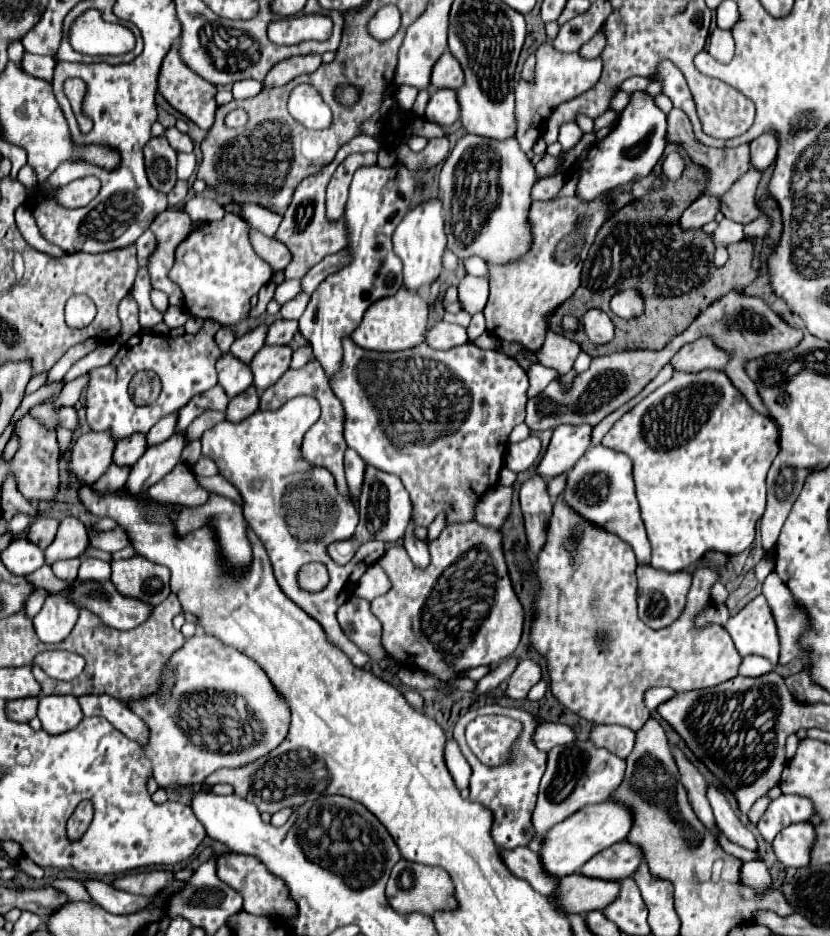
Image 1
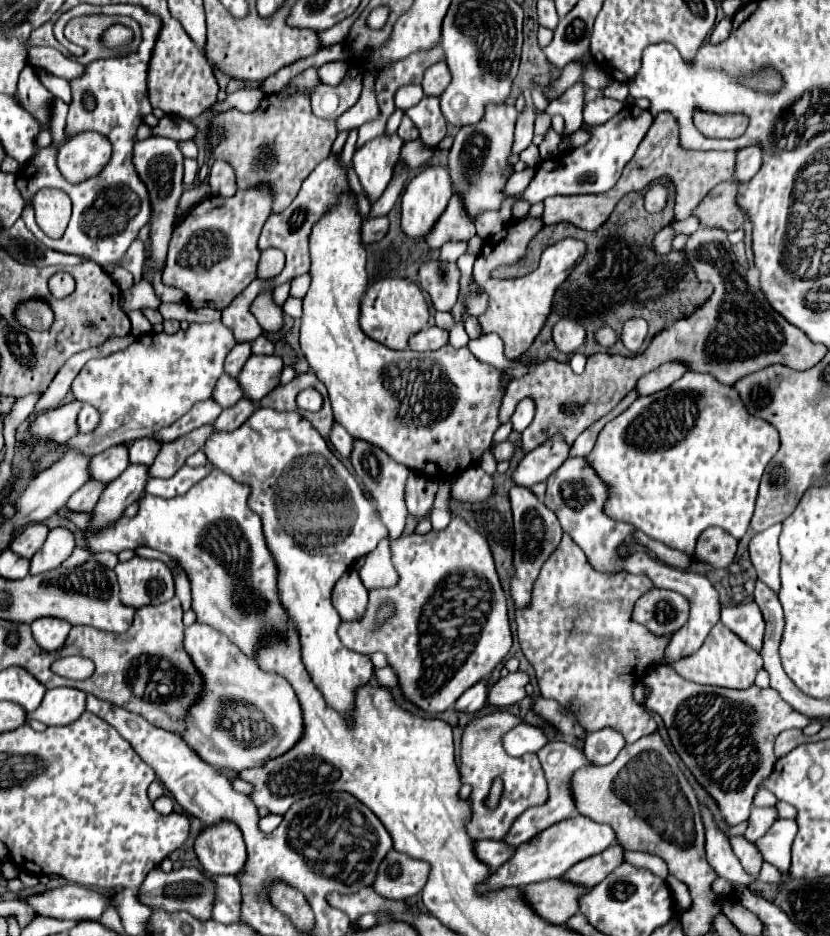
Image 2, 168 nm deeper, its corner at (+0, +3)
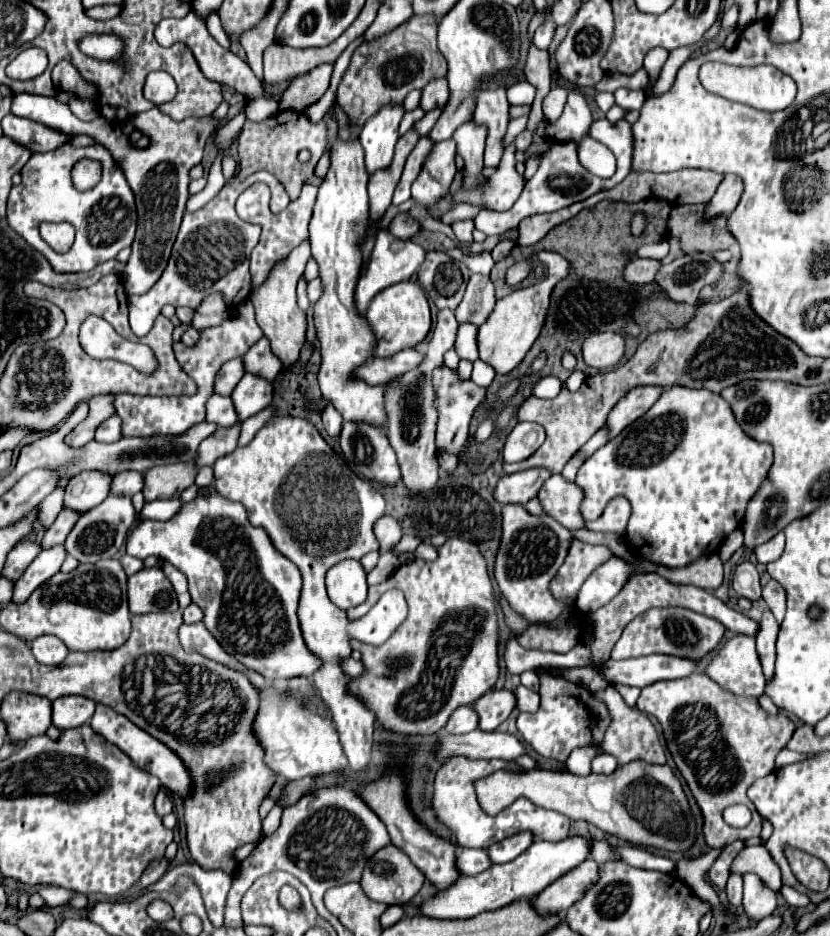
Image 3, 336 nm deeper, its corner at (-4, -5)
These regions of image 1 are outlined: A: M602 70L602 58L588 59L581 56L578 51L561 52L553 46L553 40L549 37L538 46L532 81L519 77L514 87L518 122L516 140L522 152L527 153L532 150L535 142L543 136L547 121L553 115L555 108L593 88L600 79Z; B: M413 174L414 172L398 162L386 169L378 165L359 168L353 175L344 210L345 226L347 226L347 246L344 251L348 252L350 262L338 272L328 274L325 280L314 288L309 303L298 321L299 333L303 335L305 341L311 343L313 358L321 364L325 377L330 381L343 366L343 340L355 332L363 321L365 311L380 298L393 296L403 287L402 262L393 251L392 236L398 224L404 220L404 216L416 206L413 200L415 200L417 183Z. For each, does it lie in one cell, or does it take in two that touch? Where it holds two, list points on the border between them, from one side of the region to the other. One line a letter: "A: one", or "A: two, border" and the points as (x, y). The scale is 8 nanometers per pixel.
A: one
B: one

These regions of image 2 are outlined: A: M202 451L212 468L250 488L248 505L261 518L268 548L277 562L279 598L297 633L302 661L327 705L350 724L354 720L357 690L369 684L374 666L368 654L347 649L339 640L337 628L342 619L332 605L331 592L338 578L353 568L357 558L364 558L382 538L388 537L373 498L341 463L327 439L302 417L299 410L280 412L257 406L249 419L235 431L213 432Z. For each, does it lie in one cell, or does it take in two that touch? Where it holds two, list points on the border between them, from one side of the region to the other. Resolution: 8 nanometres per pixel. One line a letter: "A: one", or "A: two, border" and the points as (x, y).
A: one

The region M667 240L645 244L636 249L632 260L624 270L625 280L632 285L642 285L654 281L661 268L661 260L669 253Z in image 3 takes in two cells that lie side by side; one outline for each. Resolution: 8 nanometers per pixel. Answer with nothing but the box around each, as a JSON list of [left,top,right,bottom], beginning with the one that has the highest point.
[[633,240,669,259],[625,257,661,285]]

